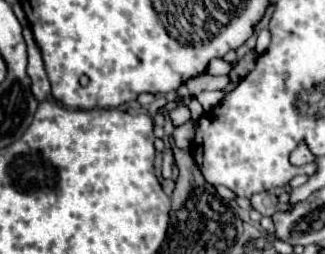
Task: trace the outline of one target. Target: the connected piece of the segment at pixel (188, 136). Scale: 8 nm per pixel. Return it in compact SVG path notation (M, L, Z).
M187 120L187 122L181 124L181 126L175 126L175 130L173 130L175 144L187 148L187 146L191 144L191 140L193 140L193 134L195 134L195 122L193 122L193 120Z

